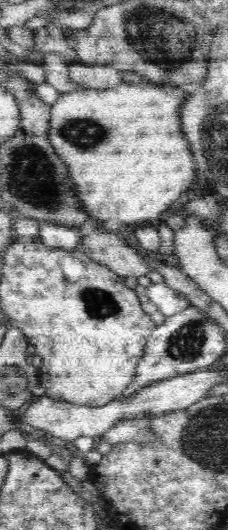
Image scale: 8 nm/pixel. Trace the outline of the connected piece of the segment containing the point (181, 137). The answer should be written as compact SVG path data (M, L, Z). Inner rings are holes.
M122 82L112 89L77 89L61 94L51 105L48 140L70 167L70 178L76 185L74 192L92 218L100 222L117 219L125 224L156 221L192 187L196 165L180 122L180 109L188 91L176 86Z

